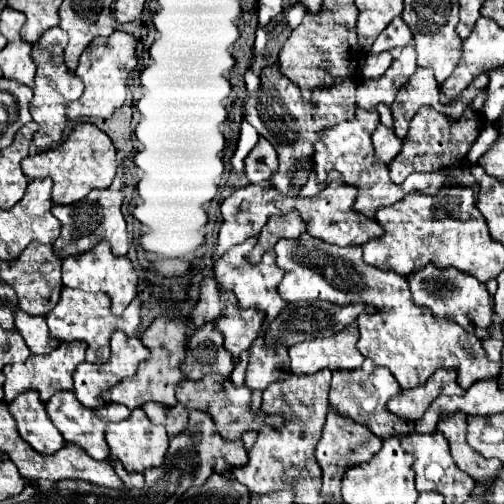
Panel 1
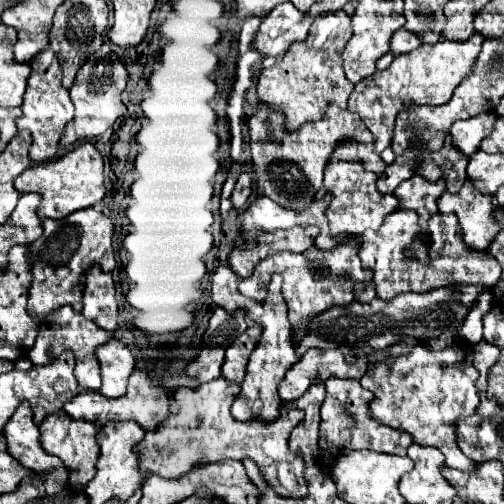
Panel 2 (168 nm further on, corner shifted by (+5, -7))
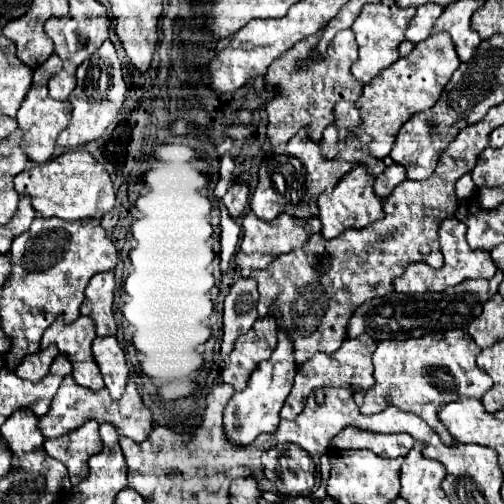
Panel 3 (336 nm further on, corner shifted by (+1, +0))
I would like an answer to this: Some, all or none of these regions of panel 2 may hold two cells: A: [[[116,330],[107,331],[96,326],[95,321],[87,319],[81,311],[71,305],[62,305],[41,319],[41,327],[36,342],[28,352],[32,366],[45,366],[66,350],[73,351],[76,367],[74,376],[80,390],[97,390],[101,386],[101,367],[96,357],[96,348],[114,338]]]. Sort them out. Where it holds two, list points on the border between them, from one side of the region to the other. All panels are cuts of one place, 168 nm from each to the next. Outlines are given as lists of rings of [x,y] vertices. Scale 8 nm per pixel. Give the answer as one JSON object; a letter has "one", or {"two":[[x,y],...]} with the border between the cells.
{"A":"one"}

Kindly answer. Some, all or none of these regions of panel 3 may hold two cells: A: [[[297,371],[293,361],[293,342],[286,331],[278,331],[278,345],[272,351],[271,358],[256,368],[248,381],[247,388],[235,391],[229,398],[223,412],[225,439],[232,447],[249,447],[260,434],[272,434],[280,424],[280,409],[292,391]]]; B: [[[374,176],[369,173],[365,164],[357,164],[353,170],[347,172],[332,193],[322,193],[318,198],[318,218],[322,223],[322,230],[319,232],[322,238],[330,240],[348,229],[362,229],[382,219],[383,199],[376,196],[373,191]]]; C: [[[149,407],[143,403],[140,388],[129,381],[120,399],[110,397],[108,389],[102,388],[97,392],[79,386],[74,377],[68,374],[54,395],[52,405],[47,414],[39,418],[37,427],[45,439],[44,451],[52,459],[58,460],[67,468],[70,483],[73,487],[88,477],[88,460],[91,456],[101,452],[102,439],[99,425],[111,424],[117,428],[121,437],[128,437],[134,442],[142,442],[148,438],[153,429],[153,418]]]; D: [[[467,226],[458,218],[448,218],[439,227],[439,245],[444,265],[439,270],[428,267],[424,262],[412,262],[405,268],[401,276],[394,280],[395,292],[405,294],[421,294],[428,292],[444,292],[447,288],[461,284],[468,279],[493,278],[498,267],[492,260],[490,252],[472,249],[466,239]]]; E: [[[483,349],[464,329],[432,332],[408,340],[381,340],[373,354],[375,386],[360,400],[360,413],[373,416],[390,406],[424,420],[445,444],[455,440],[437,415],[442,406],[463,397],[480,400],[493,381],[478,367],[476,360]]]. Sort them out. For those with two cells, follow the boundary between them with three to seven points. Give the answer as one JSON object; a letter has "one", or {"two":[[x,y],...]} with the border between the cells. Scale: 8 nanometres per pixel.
{"A":"one","B":"one","C":{"two":[[99,424],[92,419],[66,434],[45,439]]},"D":"one","E":"one"}

